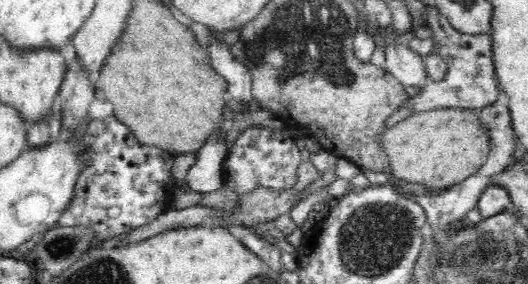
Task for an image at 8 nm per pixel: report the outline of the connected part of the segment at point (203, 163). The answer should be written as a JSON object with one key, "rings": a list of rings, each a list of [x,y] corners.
{"rings":[[[220,138],[212,139],[197,154],[195,162],[187,169],[184,183],[190,190],[208,193],[221,188],[223,178],[223,160],[227,157],[228,148]]]}

